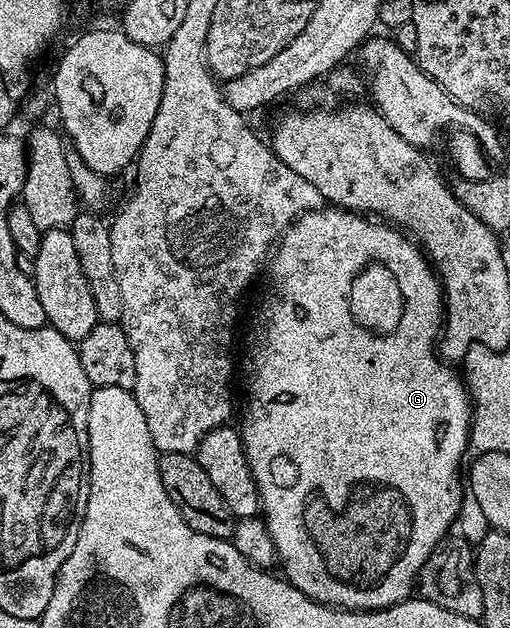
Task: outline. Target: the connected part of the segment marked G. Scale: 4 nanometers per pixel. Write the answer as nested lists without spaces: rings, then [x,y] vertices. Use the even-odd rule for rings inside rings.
[[[329,204],[317,212],[301,214],[282,233],[276,249],[269,255],[264,278],[265,274],[266,295],[246,338],[247,402],[240,433],[250,471],[258,485],[260,514],[272,536],[272,544],[276,544],[281,573],[312,600],[339,610],[383,610],[400,604],[415,593],[419,572],[451,533],[450,525],[457,523],[464,501],[458,487],[458,473],[461,470],[463,473],[462,457],[468,454],[472,403],[463,375],[443,361],[436,349],[444,329],[442,283],[426,255],[401,229]]]

